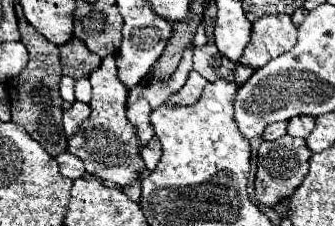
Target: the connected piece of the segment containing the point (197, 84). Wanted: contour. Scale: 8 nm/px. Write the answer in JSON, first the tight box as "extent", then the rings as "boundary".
{"extent":[165,71,207,107],"boundary":[[[191,71],[187,83],[177,93],[173,93],[165,105],[169,105],[169,107],[173,107],[173,105],[183,105],[183,107],[185,105],[195,105],[201,97],[201,91],[203,91],[205,83],[207,81],[197,71]]]}

